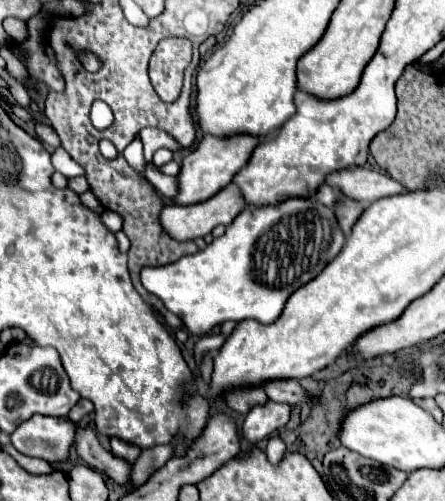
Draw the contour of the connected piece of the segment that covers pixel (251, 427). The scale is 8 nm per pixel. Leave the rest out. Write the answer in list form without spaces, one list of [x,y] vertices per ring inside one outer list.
[[[268,401],[262,407],[254,407],[242,425],[242,437],[256,445],[264,439],[268,439],[272,433],[282,429],[290,419],[290,407],[284,403],[272,403]]]

